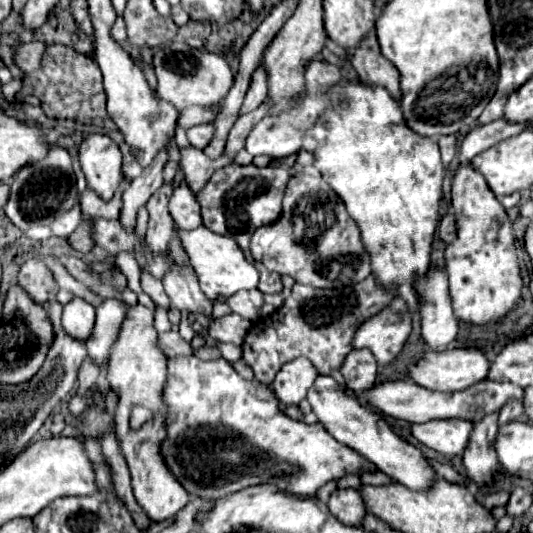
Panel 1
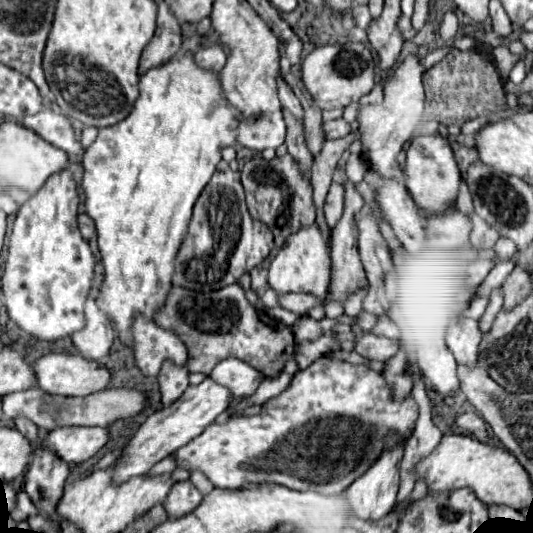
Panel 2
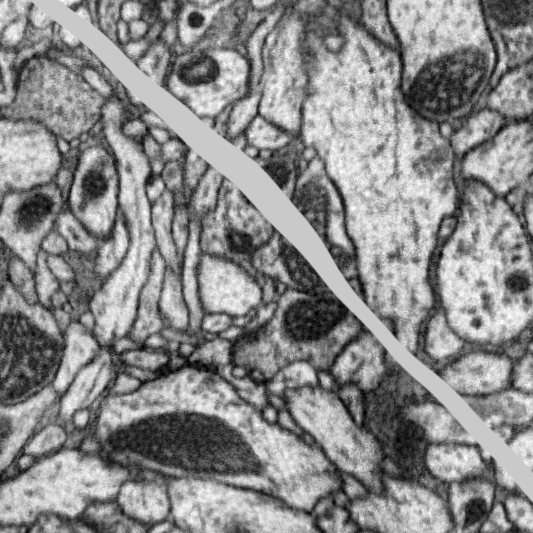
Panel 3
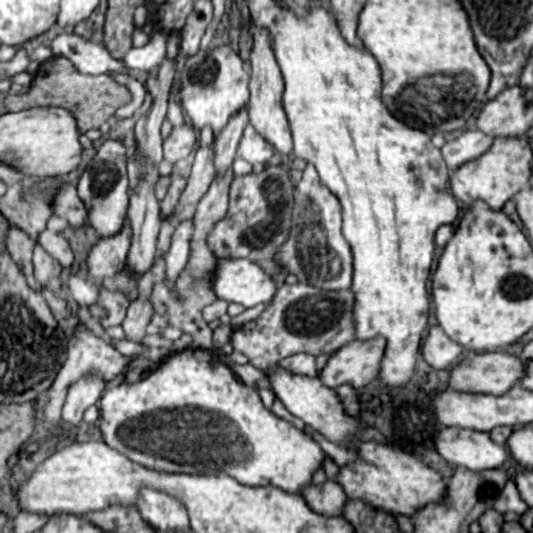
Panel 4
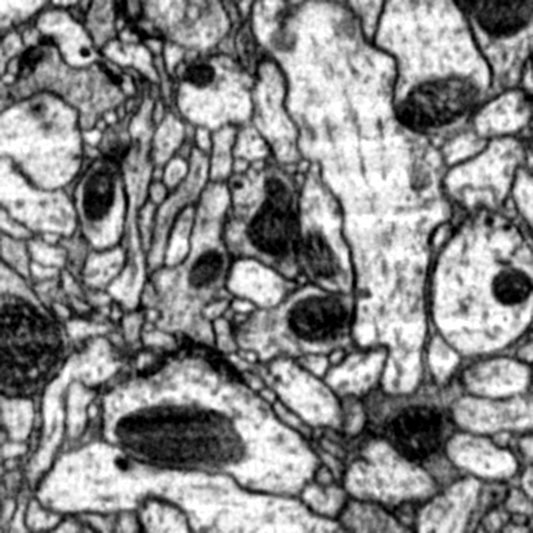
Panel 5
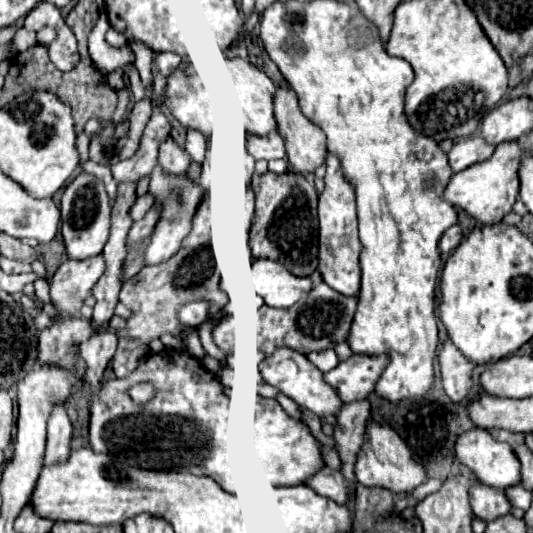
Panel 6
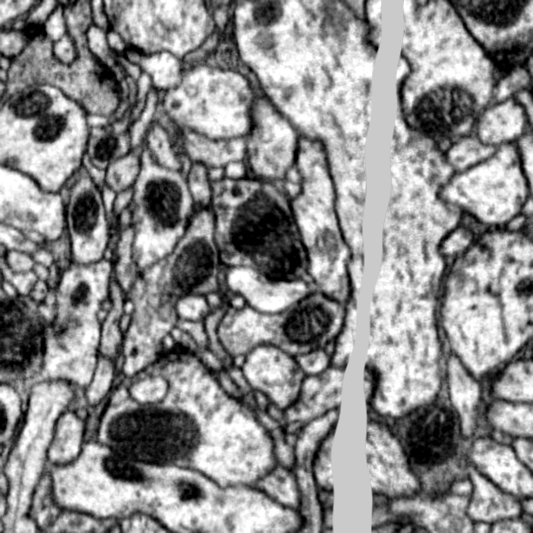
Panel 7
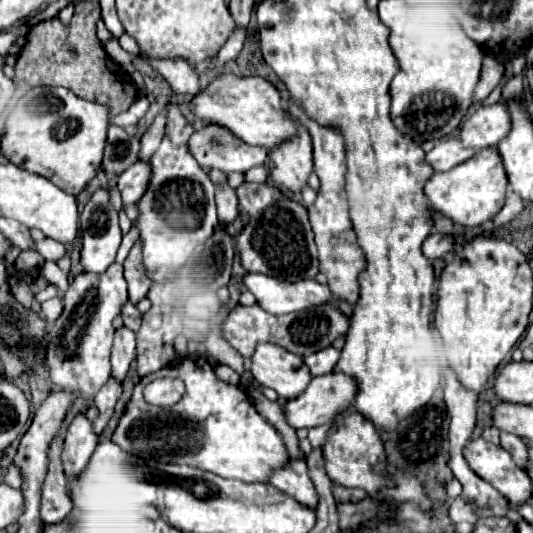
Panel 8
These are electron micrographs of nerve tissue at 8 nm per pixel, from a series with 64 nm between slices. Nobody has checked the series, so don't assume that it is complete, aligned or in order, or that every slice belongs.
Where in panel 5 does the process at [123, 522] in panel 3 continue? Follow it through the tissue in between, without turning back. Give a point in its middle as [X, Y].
[119, 529]

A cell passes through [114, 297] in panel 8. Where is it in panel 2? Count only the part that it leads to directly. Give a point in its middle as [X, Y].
[393, 199]

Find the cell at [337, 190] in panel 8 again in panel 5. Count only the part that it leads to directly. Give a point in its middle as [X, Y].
[323, 253]

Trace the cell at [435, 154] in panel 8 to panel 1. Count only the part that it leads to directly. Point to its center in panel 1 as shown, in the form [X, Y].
[482, 137]

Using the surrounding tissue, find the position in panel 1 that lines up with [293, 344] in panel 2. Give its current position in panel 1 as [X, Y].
[243, 343]

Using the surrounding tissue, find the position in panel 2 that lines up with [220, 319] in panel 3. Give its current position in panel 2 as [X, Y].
[305, 299]

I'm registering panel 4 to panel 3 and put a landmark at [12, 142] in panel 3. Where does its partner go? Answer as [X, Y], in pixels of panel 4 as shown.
[27, 132]

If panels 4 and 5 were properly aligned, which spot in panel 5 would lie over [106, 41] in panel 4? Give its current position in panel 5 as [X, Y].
[92, 31]

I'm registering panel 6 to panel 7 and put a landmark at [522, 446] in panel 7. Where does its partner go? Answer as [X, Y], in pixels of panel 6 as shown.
[515, 442]

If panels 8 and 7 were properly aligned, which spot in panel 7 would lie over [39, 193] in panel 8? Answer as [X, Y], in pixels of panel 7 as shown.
[28, 192]

